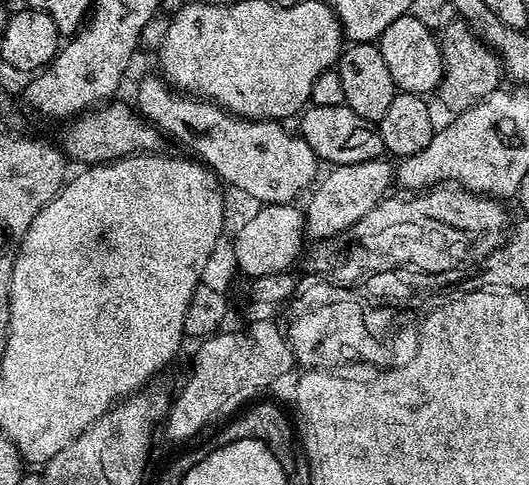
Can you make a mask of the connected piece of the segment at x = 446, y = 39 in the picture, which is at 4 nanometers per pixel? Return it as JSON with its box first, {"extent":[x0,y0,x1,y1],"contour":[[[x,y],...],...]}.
{"extent":[437,20,501,112],"contour":[[[454,20],[438,35],[439,51],[443,57],[443,78],[439,81],[437,97],[451,109],[451,112],[462,112],[473,108],[485,100],[493,91],[500,89],[501,63],[495,51],[486,46],[477,37],[466,22]]]}

